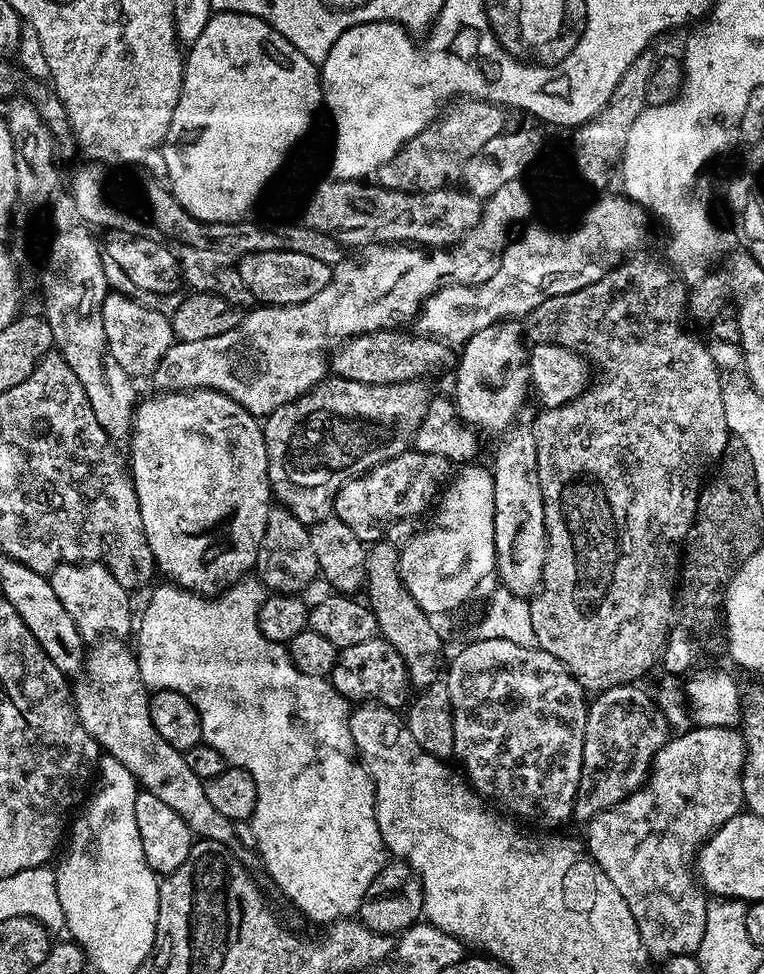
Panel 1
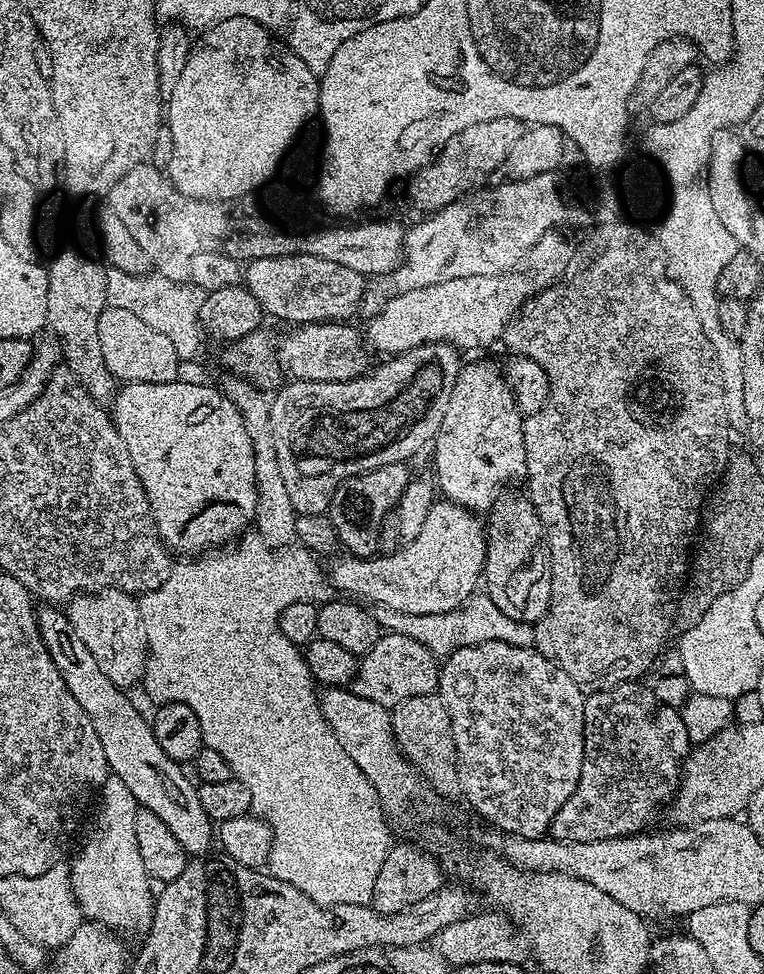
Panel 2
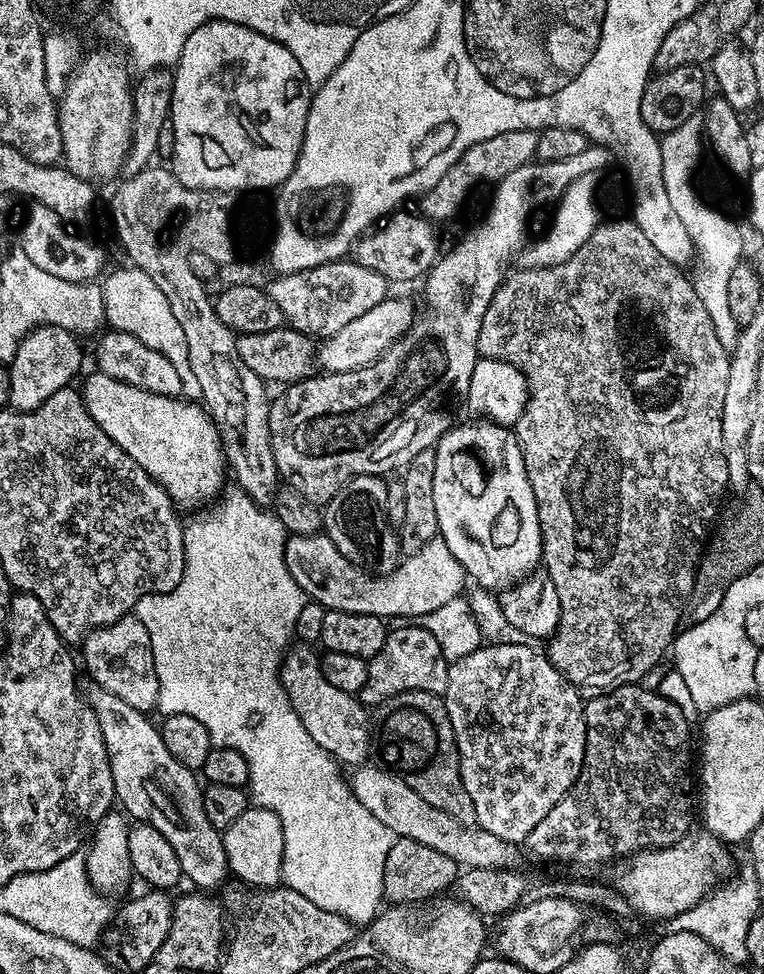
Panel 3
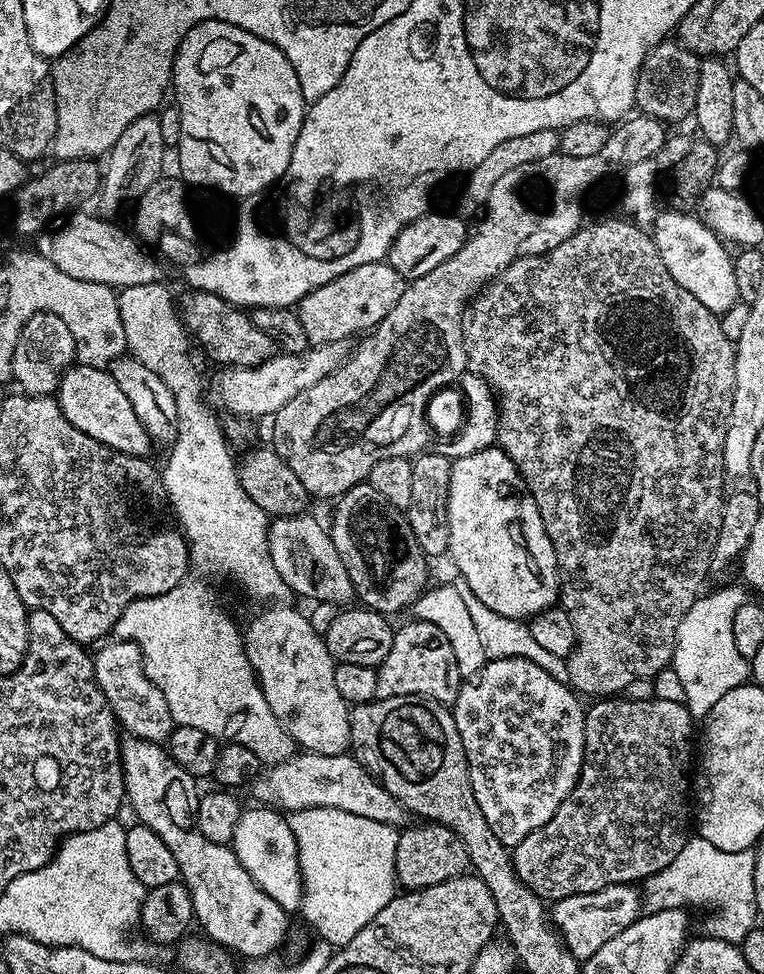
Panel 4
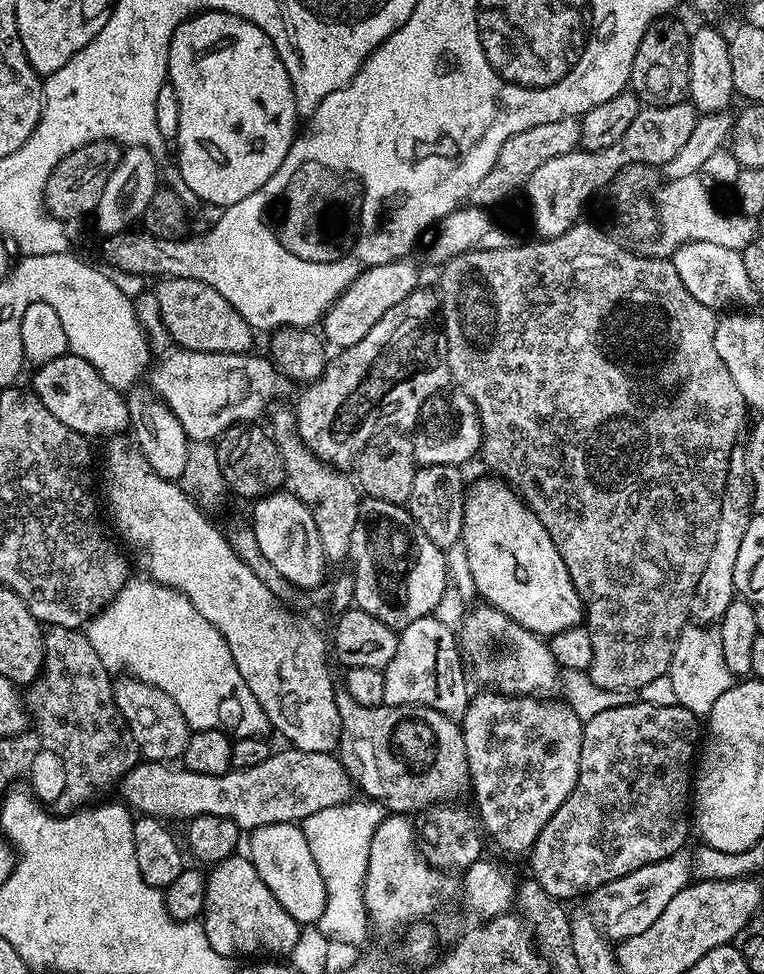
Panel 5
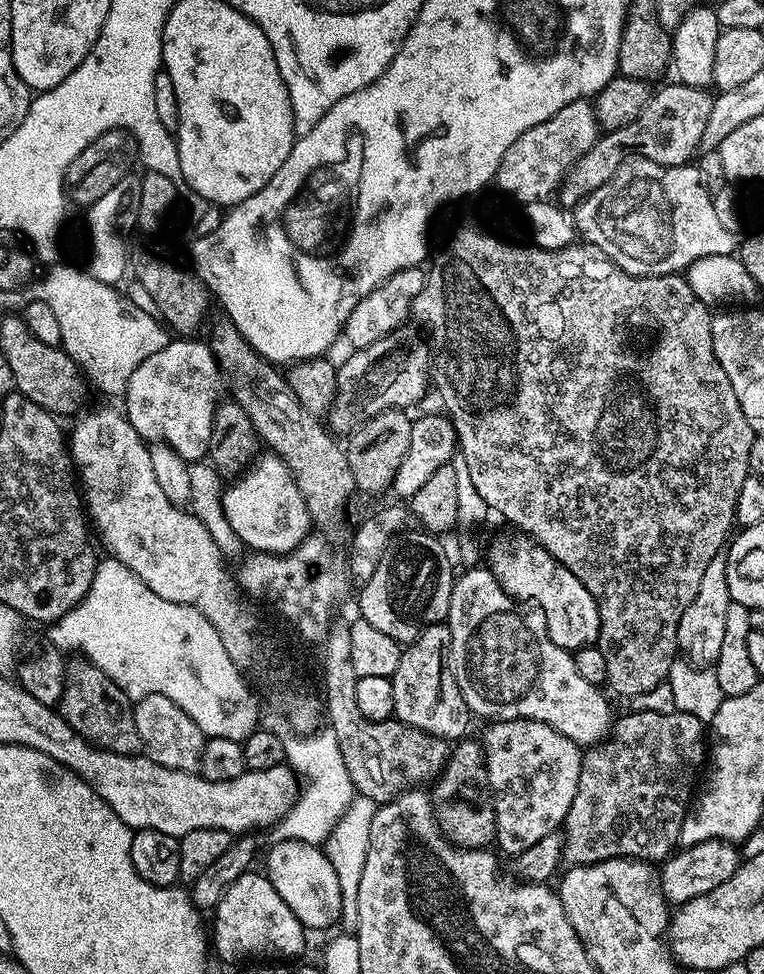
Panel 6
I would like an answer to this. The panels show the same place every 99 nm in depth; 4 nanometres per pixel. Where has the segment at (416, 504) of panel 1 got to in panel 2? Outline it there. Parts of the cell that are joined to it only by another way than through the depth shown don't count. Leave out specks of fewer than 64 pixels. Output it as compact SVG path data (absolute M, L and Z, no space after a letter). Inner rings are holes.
M404 462L378 466L369 472L351 476L334 490L326 515L332 521L339 547L344 548L345 553L357 558L372 558L377 555L379 524L402 498L410 479L408 467Z

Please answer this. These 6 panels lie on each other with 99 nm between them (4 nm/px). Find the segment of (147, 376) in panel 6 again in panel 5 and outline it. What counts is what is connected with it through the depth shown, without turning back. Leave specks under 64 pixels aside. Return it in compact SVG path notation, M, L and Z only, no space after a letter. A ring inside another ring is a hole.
M172 350L163 357L165 359L157 366L156 369L153 367L152 372L152 381L150 381L150 387L152 391L163 400L166 407L174 414L174 418L178 418L178 422L182 426L182 430L186 430L189 441L215 441L219 438L220 435L226 431L230 426L235 424L246 424L249 422L259 421L261 418L260 415L264 411L267 413L269 411L268 403L271 400L276 400L279 396L284 396L288 392L288 384L290 385L290 380L285 373L281 372L275 364L272 363L271 359L267 355L261 354L261 356L256 356L252 352L185 352L183 350Z

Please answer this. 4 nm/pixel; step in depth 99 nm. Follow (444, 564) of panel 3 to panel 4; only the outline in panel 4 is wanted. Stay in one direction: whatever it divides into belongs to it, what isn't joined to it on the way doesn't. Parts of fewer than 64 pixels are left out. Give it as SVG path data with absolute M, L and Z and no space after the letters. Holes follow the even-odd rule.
M312 514L277 516L269 523L268 532L270 557L296 596L329 606L344 606L353 599L350 574L346 574L346 566L342 566L342 558L338 558L338 550L334 550L329 529L325 525L323 528Z

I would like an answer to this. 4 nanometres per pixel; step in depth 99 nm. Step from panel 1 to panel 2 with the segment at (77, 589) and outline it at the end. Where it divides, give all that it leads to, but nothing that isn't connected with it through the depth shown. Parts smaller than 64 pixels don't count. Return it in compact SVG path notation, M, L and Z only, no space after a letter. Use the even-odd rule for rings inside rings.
M118 588L80 594L67 605L66 615L78 638L86 642L86 650L98 658L106 678L110 678L114 686L132 690L143 681L144 671L148 669L148 644L144 640L144 629L140 627L140 606L135 595Z

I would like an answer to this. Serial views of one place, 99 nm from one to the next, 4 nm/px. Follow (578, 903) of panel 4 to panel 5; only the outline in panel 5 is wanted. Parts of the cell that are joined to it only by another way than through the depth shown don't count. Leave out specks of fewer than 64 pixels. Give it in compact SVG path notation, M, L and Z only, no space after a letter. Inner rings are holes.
M684 850L675 852L665 860L659 860L650 866L642 866L614 882L603 884L591 893L593 908L591 911L605 936L614 942L628 940L634 934L642 934L642 930L649 928L658 919L658 914L666 910L670 898L674 898L674 894L688 887L693 879L694 860L692 864L686 853Z

